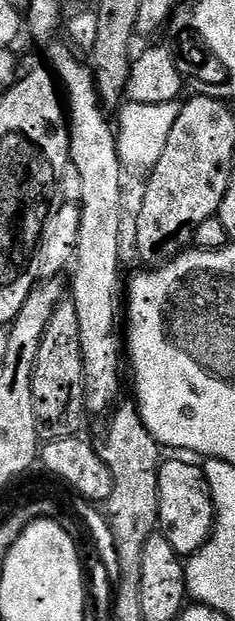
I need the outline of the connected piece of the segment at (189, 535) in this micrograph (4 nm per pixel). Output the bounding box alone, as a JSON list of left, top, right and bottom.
[158,457,216,560]

